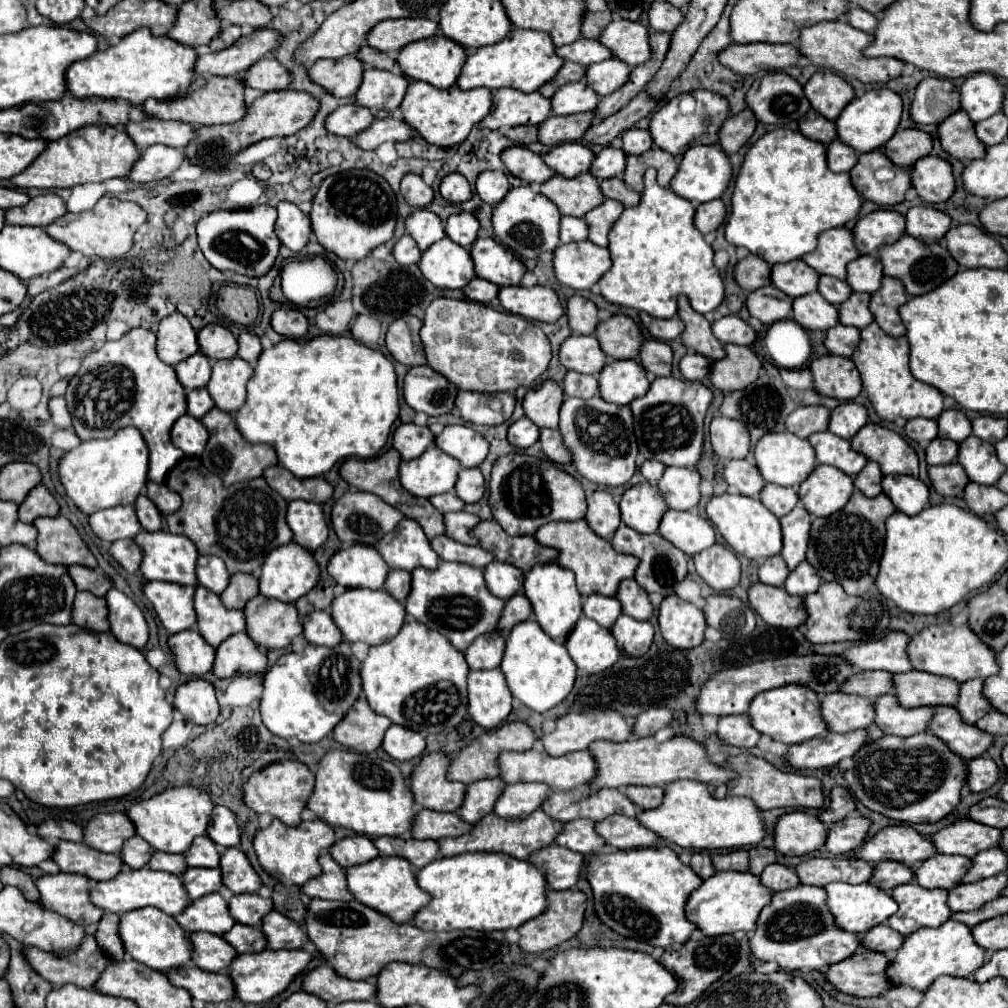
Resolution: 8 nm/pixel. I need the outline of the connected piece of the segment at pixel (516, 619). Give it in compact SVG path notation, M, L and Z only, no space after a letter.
M518 592L518 594L514 594L514 596L506 602L504 614L502 614L500 624L498 624L498 632L500 632L504 638L508 638L510 630L512 630L516 624L520 624L520 622L524 622L524 620L528 620L528 618L532 618L532 604L528 602L528 598L524 598L522 592Z

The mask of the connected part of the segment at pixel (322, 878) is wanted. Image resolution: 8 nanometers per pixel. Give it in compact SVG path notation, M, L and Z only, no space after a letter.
M324 850L320 854L320 876L308 880L302 886L302 892L310 898L324 898L324 900L352 900L352 894L346 886L344 870L332 860L332 856Z

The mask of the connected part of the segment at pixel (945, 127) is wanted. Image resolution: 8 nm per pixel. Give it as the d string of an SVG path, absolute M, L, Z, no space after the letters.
M964 110L948 116L938 126L938 138L942 148L958 160L978 160L986 156L986 146L976 136L974 122Z

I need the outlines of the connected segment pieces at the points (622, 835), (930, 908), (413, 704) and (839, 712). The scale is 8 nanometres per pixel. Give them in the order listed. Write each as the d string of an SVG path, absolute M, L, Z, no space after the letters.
M612 816L604 822L598 822L596 834L604 838L606 846L614 846L618 850L632 850L632 848L646 848L654 844L658 838L642 828L636 818L624 818L624 816Z
M910 882L896 886L890 896L898 904L898 912L888 918L886 926L902 936L910 936L920 928L942 926L950 916L950 910L946 906L946 890L924 890L922 886Z
M406 622L400 634L380 646L372 646L362 662L362 690L370 706L394 724L424 736L458 726L468 712L466 676L470 668L464 654L446 636L420 622Z
M828 694L822 698L822 720L832 732L852 732L872 724L872 700L848 694Z

